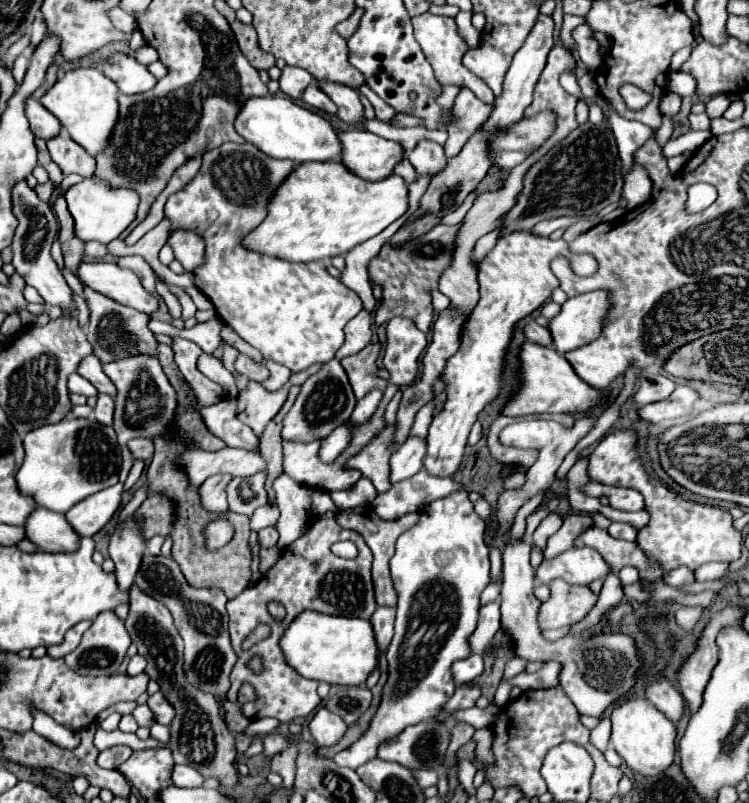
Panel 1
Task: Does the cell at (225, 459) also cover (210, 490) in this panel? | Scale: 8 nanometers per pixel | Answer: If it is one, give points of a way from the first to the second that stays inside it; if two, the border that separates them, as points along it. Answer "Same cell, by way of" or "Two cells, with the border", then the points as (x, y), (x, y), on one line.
Two cells, with the border (199, 487), (203, 485), (203, 483), (211, 475), (216, 475), (217, 473), (228, 473), (234, 475), (234, 477)

